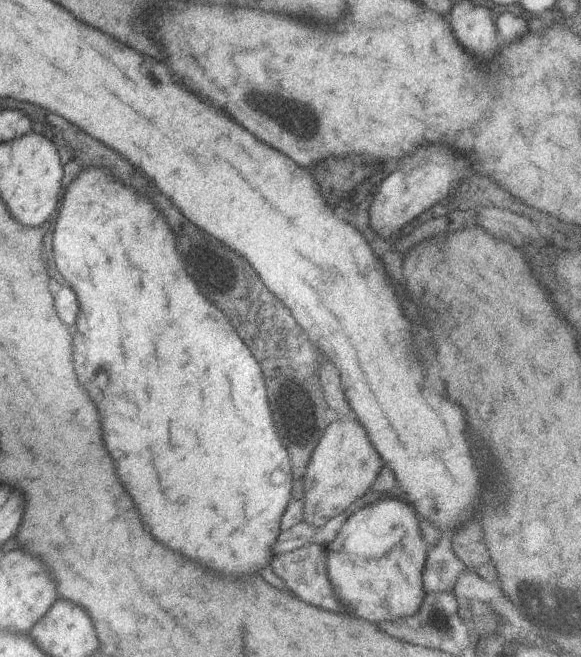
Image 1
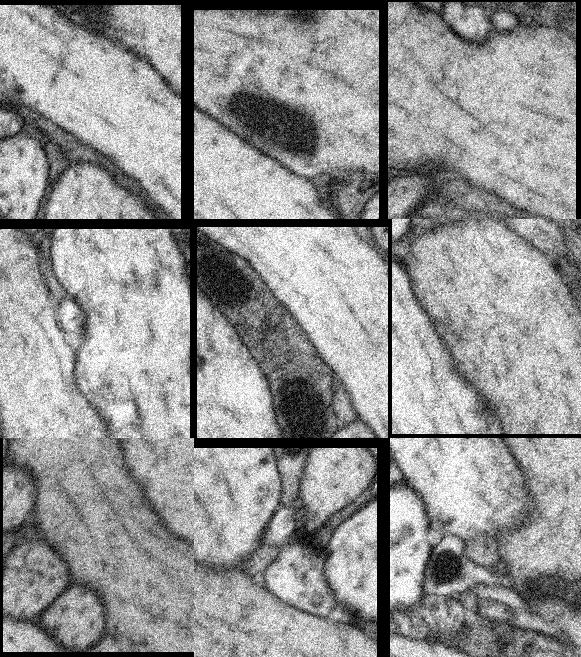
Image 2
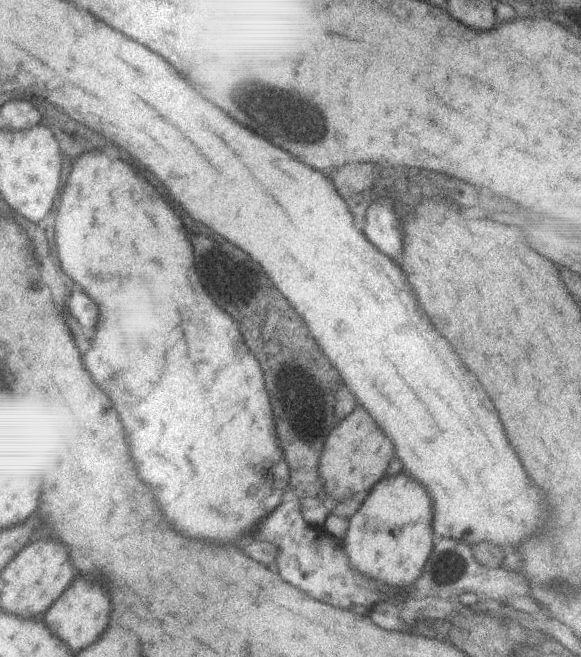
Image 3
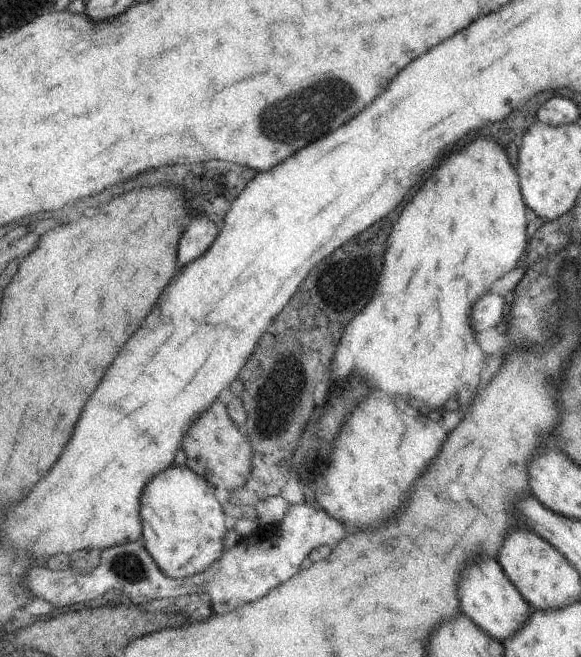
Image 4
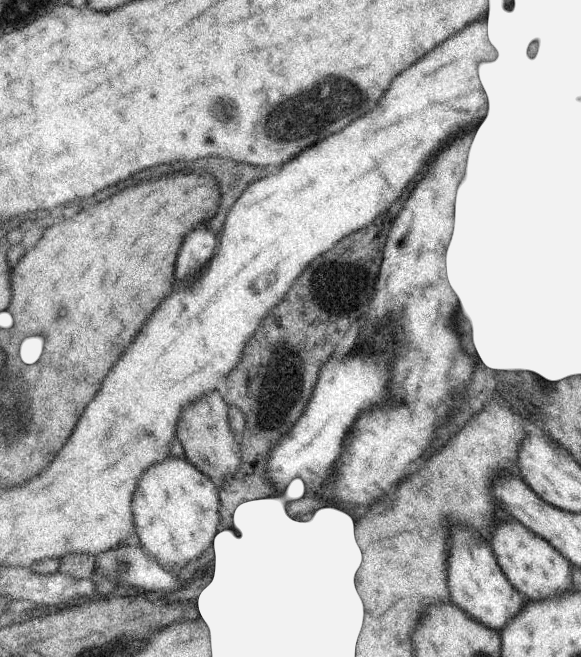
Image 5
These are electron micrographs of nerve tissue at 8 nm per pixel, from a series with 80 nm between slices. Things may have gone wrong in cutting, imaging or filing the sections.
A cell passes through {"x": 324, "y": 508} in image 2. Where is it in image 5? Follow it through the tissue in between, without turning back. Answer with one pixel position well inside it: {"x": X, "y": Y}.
{"x": 209, "y": 445}

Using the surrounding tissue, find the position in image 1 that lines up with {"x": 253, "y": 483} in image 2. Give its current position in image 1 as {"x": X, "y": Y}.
{"x": 264, "y": 474}

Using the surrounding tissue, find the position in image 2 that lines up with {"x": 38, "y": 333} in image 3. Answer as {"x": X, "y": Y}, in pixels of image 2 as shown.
{"x": 34, "y": 343}

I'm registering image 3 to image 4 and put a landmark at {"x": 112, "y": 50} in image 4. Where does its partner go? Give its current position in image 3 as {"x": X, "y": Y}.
{"x": 468, "y": 50}

